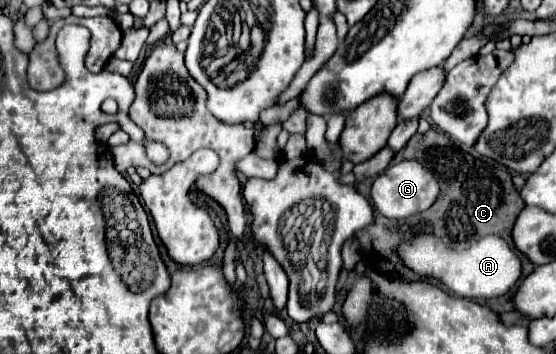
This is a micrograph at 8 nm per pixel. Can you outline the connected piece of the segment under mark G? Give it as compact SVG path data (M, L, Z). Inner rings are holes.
M402 160L398 164L388 166L372 184L372 200L376 210L390 220L404 220L412 214L428 210L438 196L436 178L416 160Z

